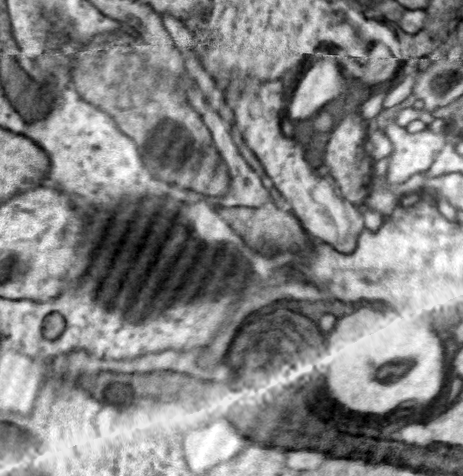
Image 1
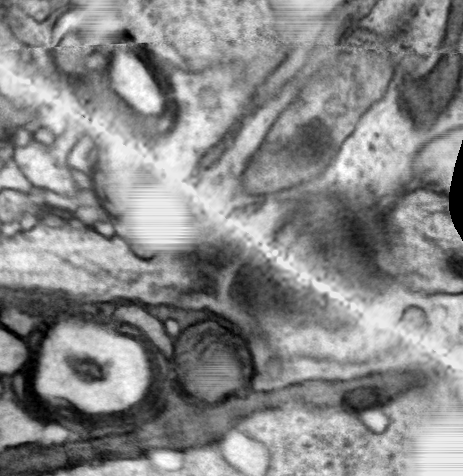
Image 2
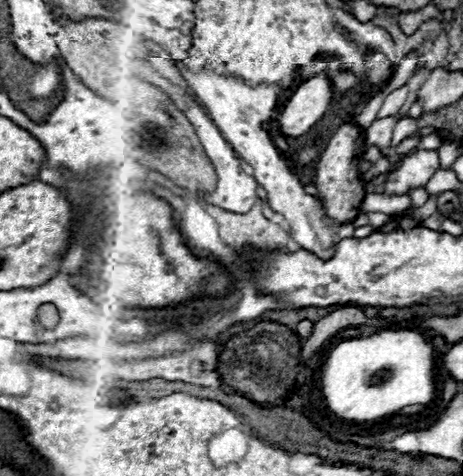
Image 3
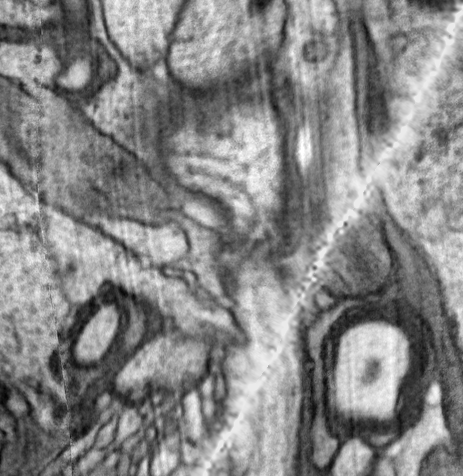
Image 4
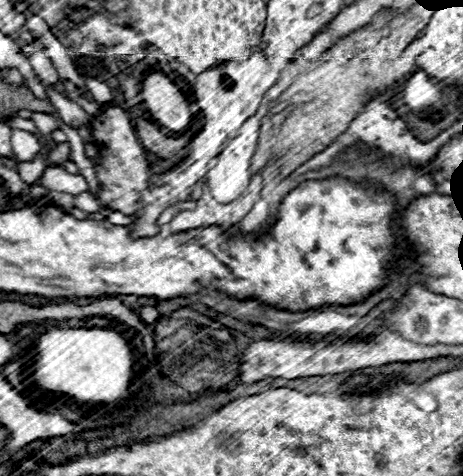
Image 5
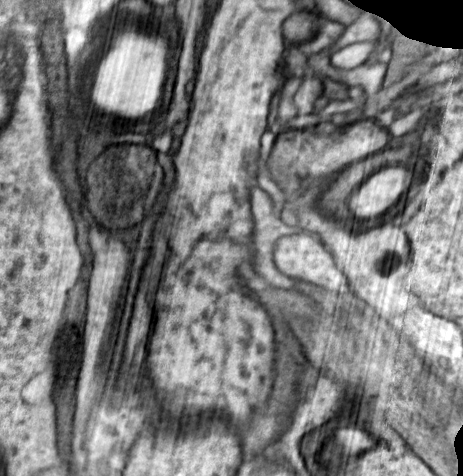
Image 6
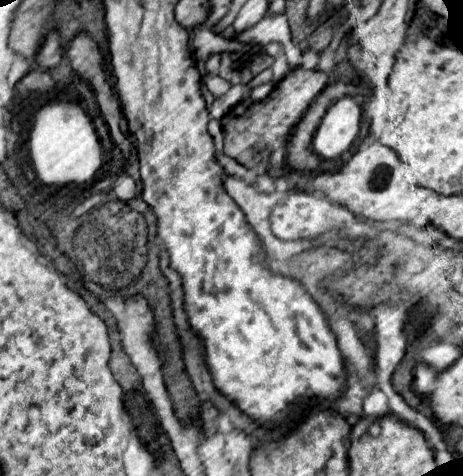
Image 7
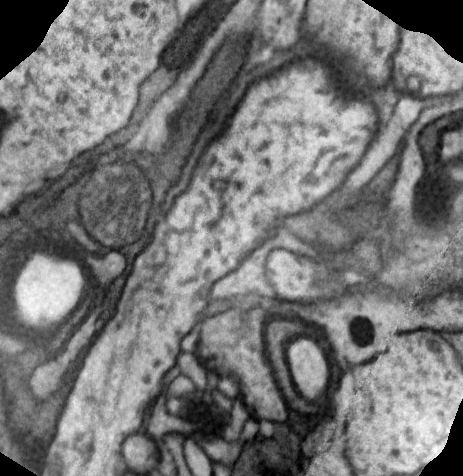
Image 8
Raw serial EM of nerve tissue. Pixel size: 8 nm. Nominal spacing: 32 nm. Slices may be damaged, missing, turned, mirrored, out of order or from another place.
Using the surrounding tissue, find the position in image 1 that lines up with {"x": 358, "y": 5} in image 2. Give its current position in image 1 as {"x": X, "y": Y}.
{"x": 118, "y": 5}

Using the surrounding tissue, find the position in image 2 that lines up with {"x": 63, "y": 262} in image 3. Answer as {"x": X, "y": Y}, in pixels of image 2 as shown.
{"x": 395, "y": 265}

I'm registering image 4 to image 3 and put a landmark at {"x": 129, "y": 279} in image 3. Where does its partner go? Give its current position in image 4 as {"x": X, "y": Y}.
{"x": 253, "y": 152}

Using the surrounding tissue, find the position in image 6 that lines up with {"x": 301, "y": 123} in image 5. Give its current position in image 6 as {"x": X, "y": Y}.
{"x": 331, "y": 335}

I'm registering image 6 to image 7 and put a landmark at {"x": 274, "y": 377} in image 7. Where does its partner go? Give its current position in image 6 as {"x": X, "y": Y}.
{"x": 199, "y": 385}

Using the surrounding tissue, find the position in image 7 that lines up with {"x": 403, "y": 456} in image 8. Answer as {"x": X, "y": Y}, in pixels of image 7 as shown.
{"x": 450, "y": 65}

